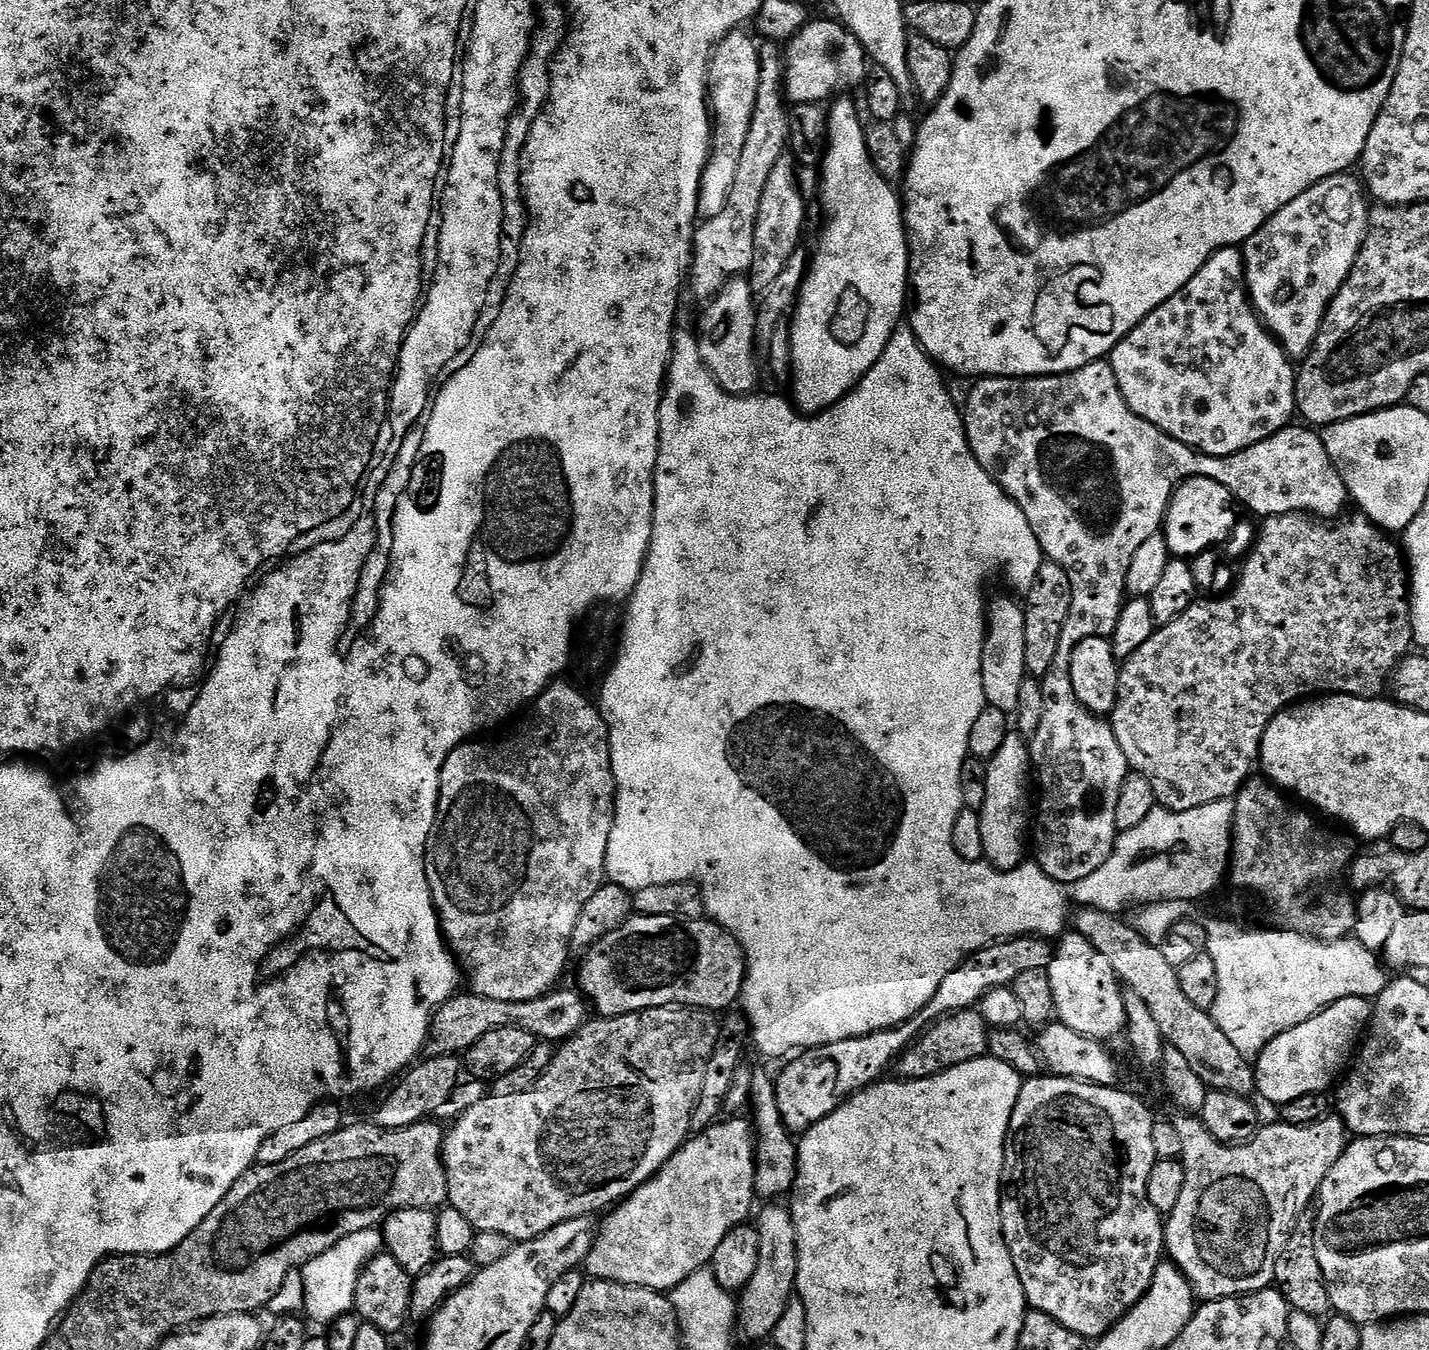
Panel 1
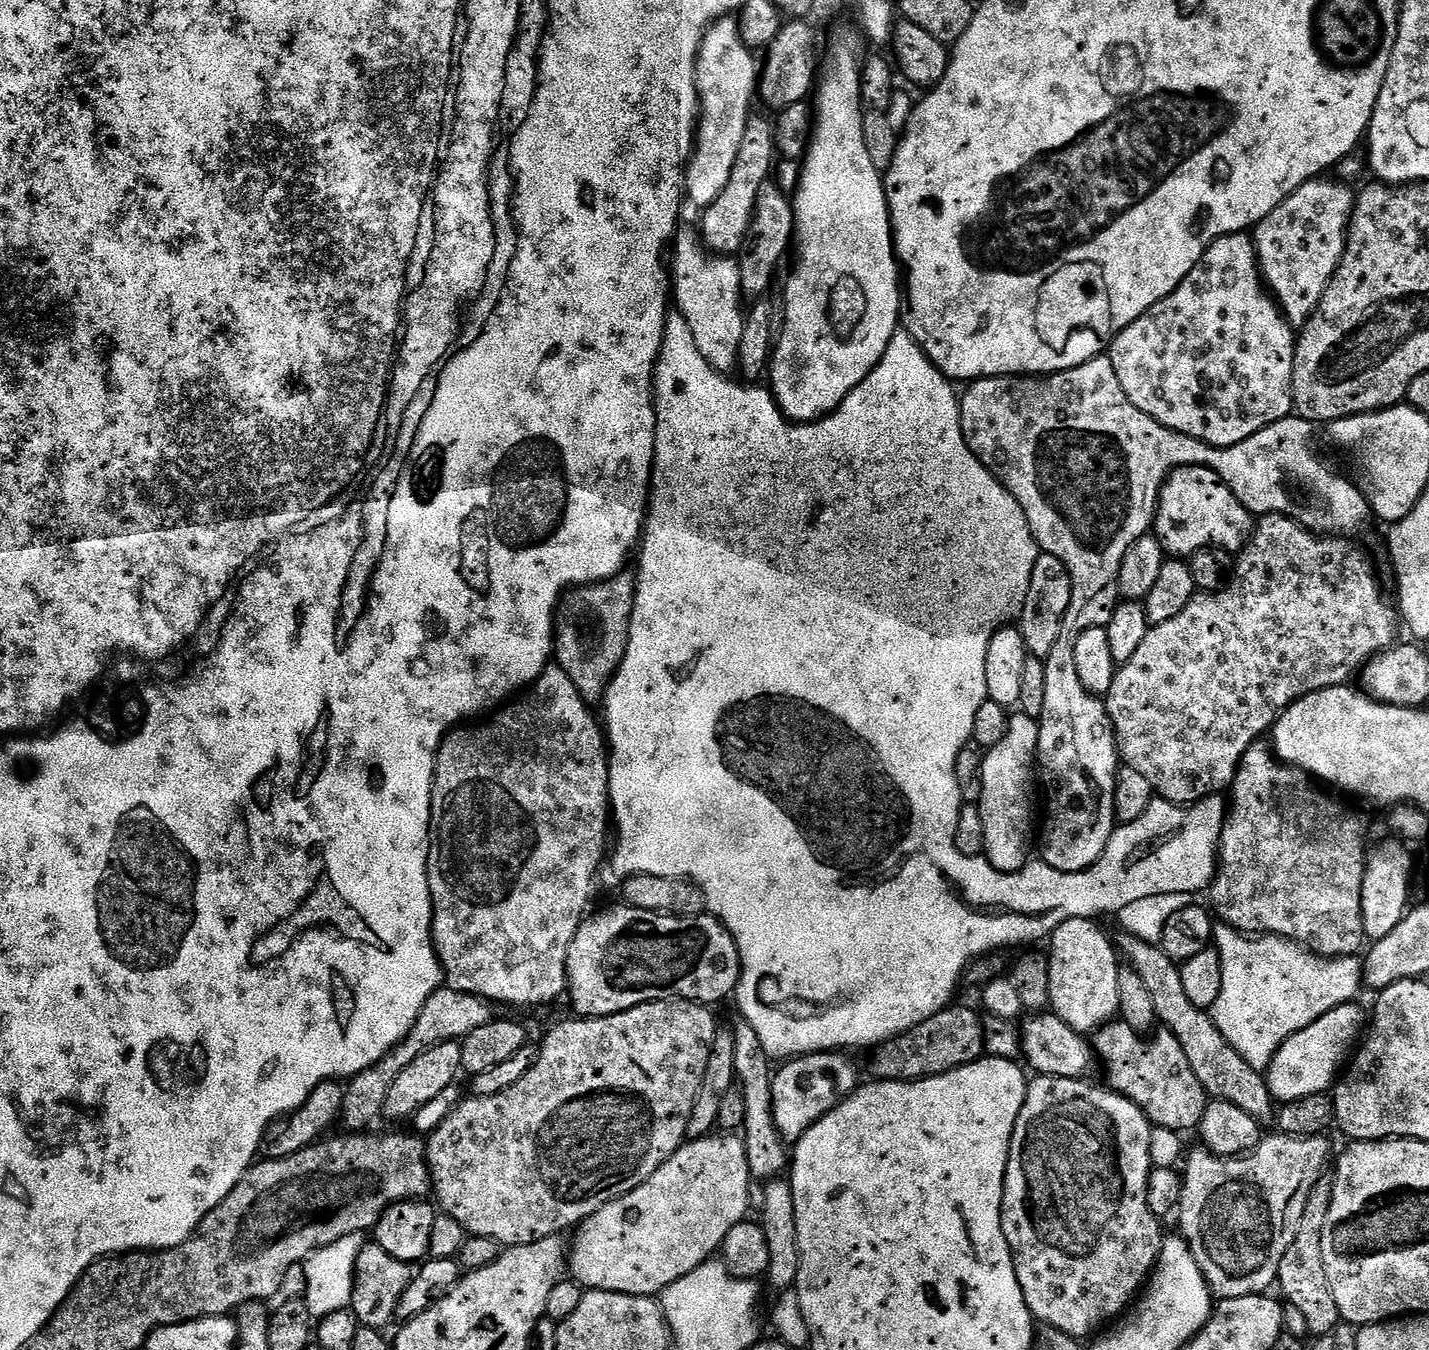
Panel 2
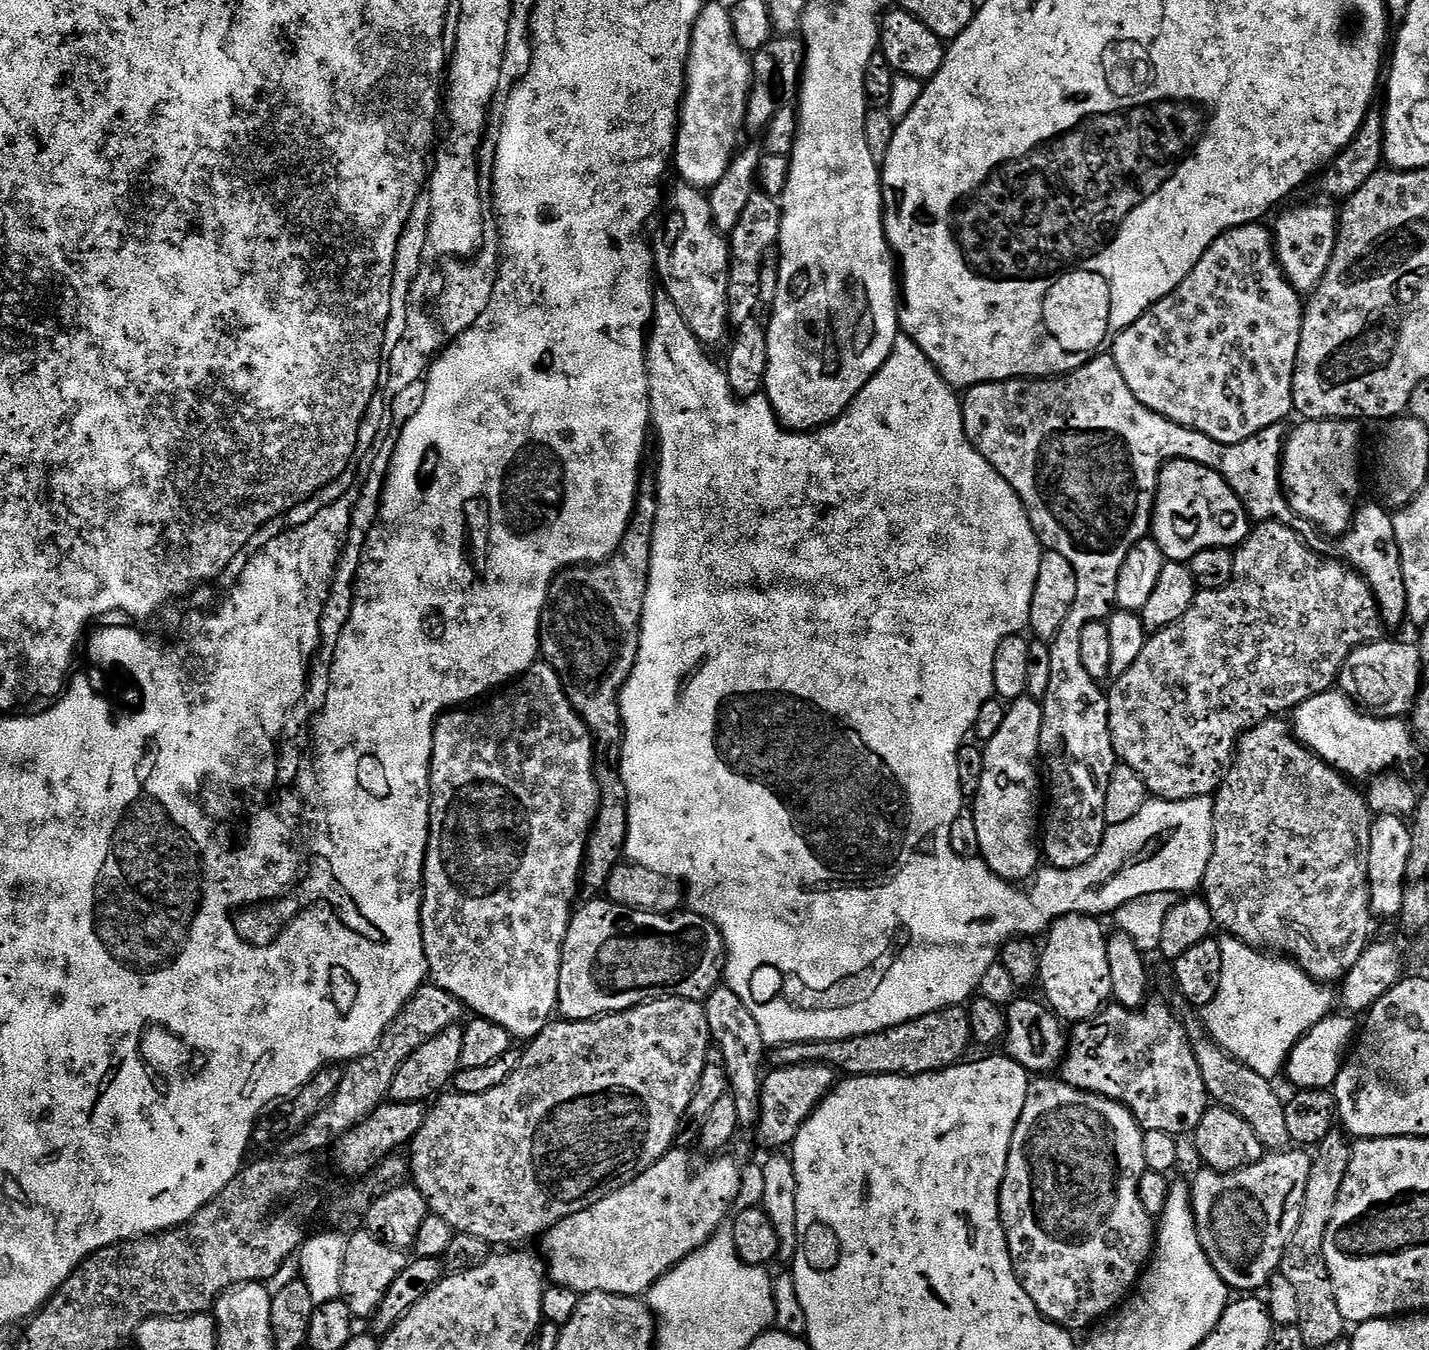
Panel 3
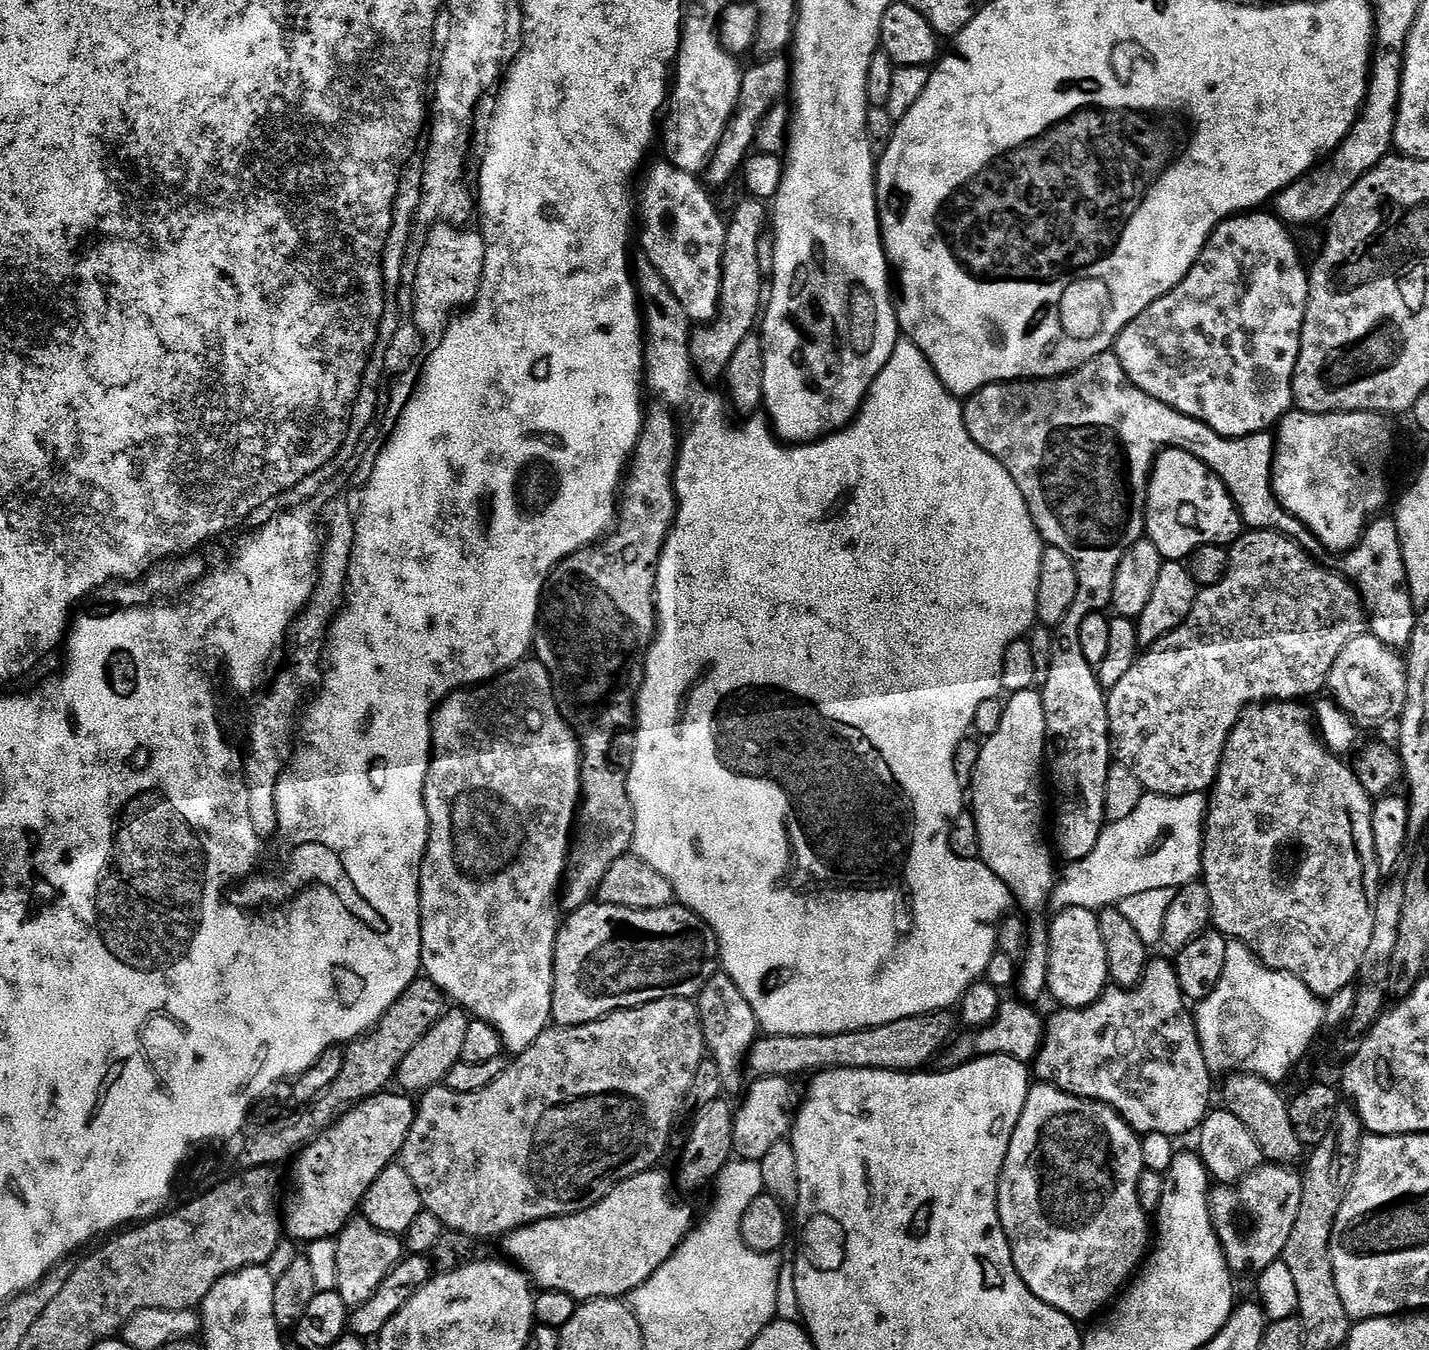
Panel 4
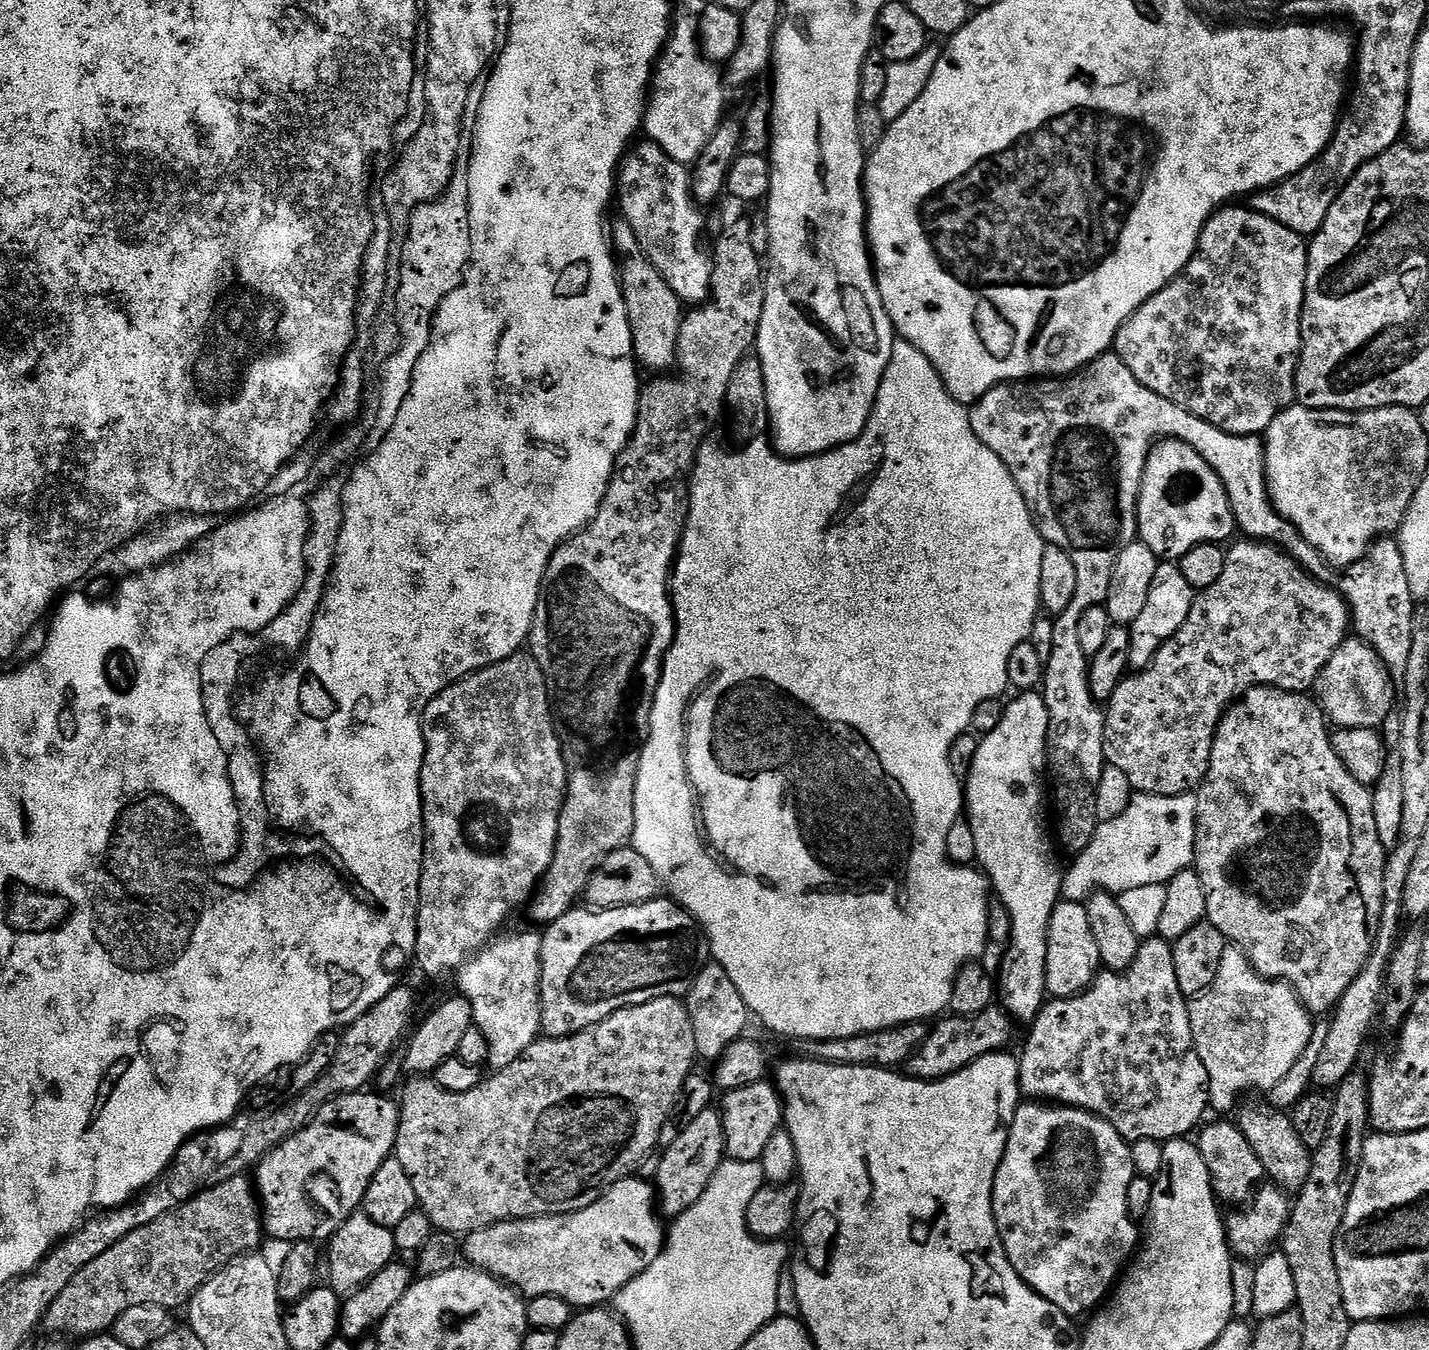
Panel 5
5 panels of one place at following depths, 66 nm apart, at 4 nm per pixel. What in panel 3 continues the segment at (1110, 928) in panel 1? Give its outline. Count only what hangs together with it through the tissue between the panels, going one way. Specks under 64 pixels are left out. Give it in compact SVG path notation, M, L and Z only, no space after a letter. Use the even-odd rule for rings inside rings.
M1189 1019L1186 1027L1188 1037L1192 1040L1194 1058L1198 1062L1198 1070L1202 1070L1202 1082L1206 1086L1209 1097L1219 1107L1246 1118L1246 1122L1250 1122L1250 1126L1253 1127L1254 1134L1258 1134L1258 1142L1262 1142L1265 1149L1287 1149L1292 1144L1292 1139L1286 1127L1285 1097L1276 1093L1277 1085L1273 1081L1262 1078L1262 1074L1254 1074L1250 1066L1238 1062L1222 1051L1206 1035L1199 1019L1192 1021Z

